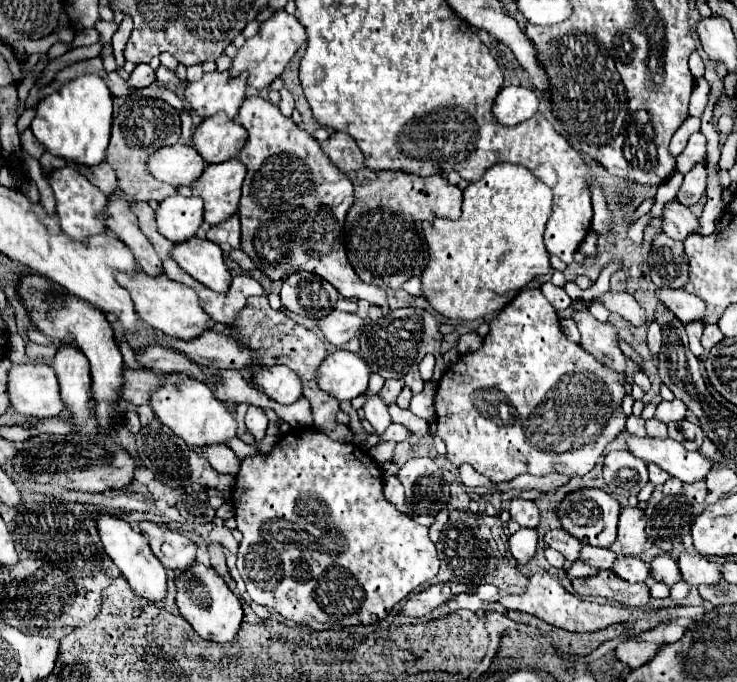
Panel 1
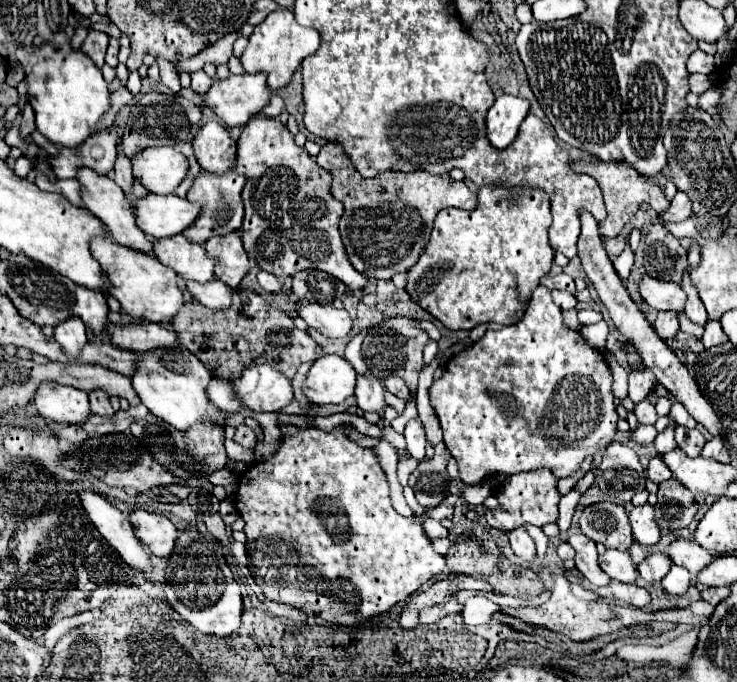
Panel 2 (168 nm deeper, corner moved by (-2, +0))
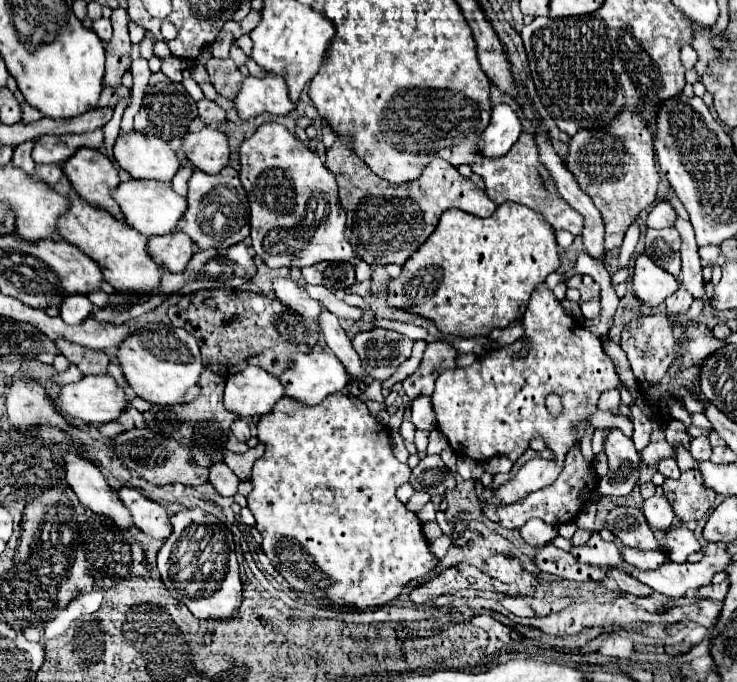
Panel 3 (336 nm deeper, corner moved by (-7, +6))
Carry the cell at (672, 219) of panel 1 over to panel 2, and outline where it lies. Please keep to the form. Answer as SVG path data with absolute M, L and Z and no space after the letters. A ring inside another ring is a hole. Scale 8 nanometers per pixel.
M573 162L573 168L577 172L593 176L597 180L597 184L601 186L601 190L603 190L603 200L605 200L605 206L607 206L607 218L599 224L599 232L603 236L619 236L623 226L629 222L629 218L639 210L639 206L643 202L647 202L659 214L667 212L667 208L669 208L669 200L665 198L663 190L659 186L655 186L653 182L649 182L647 178L641 178L627 164L609 164L609 162L585 164L585 162Z

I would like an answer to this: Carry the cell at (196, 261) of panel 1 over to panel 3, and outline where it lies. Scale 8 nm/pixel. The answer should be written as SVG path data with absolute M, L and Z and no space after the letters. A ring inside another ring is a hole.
M180 230L148 240L150 258L170 272L182 272L196 252L194 242Z

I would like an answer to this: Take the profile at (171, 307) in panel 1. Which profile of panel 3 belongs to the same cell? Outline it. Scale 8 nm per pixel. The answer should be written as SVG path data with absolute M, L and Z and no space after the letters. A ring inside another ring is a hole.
M76 192L68 194L68 210L58 218L56 232L60 238L88 254L100 266L104 280L112 284L114 290L154 290L158 286L164 268L146 254L148 238L122 220L116 220L106 210L86 202Z

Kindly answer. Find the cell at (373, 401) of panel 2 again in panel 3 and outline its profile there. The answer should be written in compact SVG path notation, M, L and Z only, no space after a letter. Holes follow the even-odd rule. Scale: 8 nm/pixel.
M324 308L320 312L320 316L318 316L318 322L322 326L322 334L324 334L324 340L326 340L328 348L344 362L344 366L348 368L348 372L354 378L366 376L366 370L362 368L362 362L360 362L358 354L354 354L354 348L352 348L350 340L346 338L346 332L342 330L342 326L338 322L338 316L334 316L332 312L328 312Z

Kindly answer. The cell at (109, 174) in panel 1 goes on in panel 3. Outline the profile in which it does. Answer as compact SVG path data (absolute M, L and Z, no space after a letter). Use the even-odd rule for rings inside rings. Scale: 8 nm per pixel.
M102 130L80 136L42 136L34 142L32 158L36 164L64 164L78 148L100 148L104 142Z

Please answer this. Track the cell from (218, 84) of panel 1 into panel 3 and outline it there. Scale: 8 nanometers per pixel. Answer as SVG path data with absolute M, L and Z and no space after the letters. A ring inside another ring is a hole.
M266 74L266 78L246 76L240 94L234 98L234 106L240 120L250 120L264 112L286 116L294 110L294 104L288 98L286 82L272 74Z

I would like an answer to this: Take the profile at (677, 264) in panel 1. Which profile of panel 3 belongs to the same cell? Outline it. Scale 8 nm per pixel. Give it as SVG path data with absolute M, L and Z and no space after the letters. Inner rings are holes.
M674 228L648 230L646 232L646 254L660 268L672 276L680 274L680 238Z

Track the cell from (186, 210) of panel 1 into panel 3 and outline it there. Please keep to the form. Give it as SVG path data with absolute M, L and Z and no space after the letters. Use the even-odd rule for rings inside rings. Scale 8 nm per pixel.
M130 178L128 182L120 182L112 190L112 198L118 202L126 224L136 228L140 234L152 238L152 236L164 236L170 234L176 228L176 222L182 218L186 210L186 200L178 196L170 184L158 182L158 180L134 180Z

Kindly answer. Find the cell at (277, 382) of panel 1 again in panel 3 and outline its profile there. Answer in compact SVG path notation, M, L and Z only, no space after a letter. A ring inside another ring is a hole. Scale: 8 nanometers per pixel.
M248 366L242 374L228 376L226 378L226 390L224 390L224 408L238 414L240 418L252 418L252 416L264 416L272 410L272 406L278 402L278 398L284 396L282 384L276 376L266 374L260 366Z

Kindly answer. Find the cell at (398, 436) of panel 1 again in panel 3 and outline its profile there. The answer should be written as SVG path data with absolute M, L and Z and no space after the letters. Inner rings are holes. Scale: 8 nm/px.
M418 396L410 404L410 422L424 432L434 430L434 410L430 406L428 396Z

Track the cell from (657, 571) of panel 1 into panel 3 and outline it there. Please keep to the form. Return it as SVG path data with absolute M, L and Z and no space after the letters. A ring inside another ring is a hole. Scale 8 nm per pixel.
M620 548L622 558L626 564L640 568L640 570L654 570L658 566L662 566L662 562L666 562L666 556L662 554L662 550L652 550L652 552L644 552L644 550L634 550L634 548Z

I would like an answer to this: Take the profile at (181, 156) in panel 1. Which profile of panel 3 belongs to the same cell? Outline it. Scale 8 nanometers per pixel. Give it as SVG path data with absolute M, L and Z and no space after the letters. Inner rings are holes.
M142 132L118 134L114 160L132 178L170 182L180 168L180 160L168 142Z

